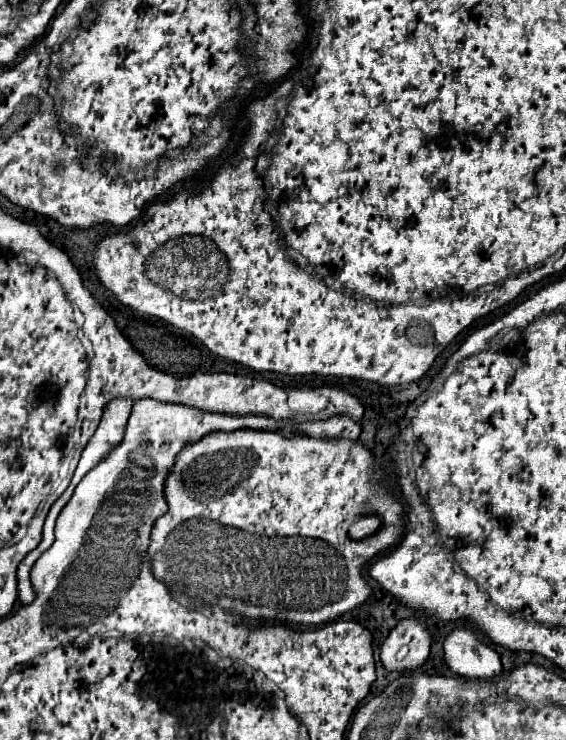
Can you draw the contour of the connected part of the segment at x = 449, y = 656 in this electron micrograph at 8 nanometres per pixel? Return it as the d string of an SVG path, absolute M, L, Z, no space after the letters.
M456 626L444 640L444 660L448 668L466 678L494 678L502 664L494 648L480 640L470 626Z

